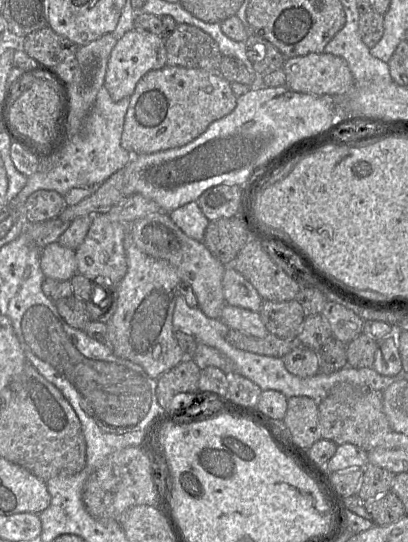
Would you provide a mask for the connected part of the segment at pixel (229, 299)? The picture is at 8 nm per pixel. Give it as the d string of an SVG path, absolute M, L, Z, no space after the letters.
M226 265L222 279L226 304L259 312L263 299L255 287L233 265Z

